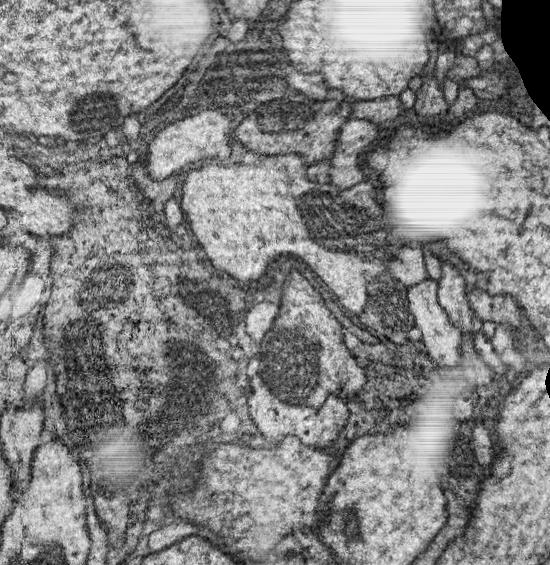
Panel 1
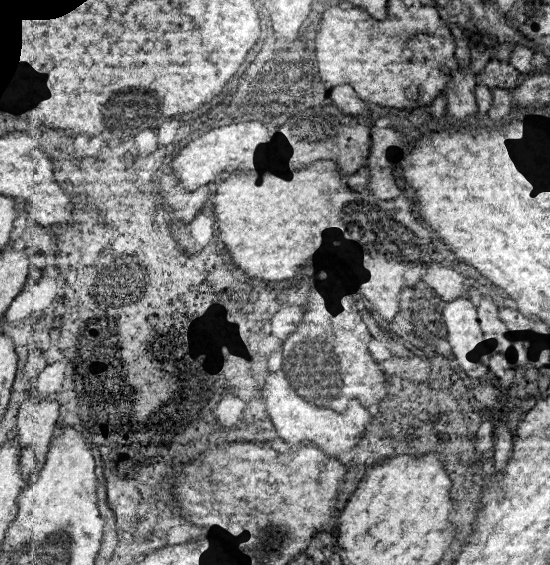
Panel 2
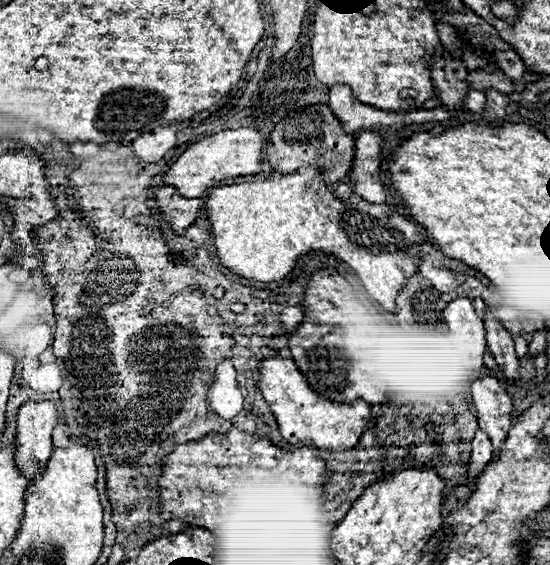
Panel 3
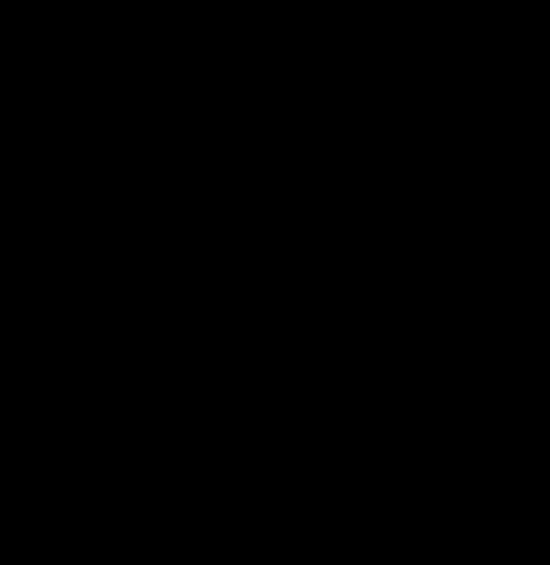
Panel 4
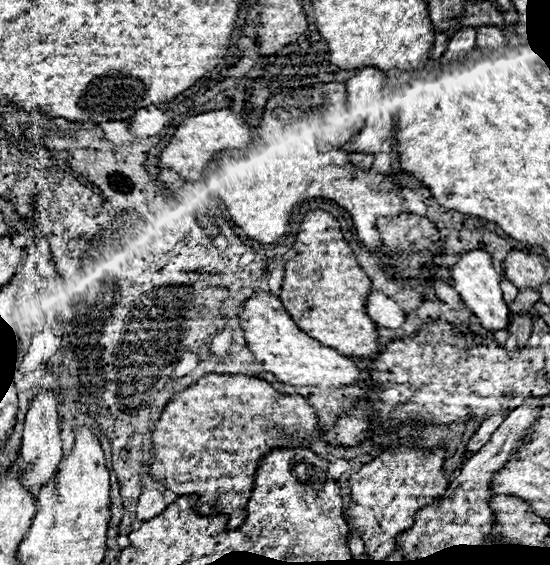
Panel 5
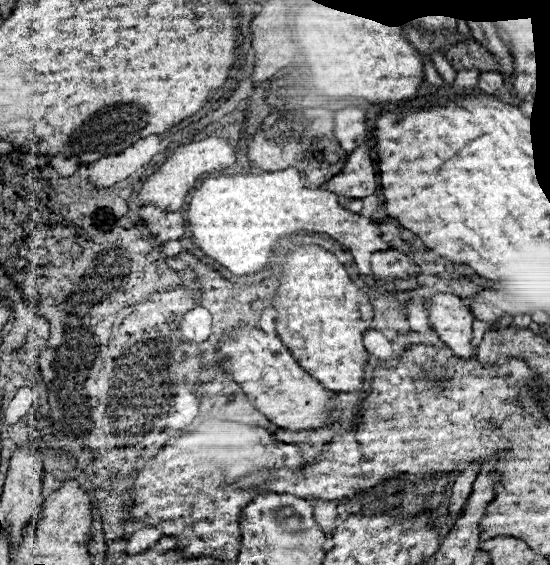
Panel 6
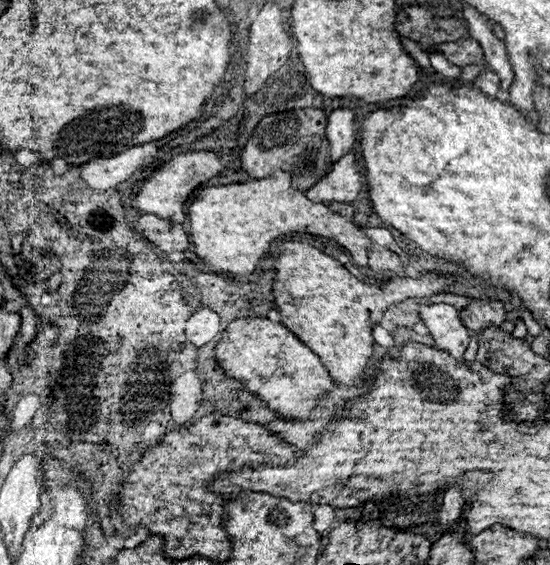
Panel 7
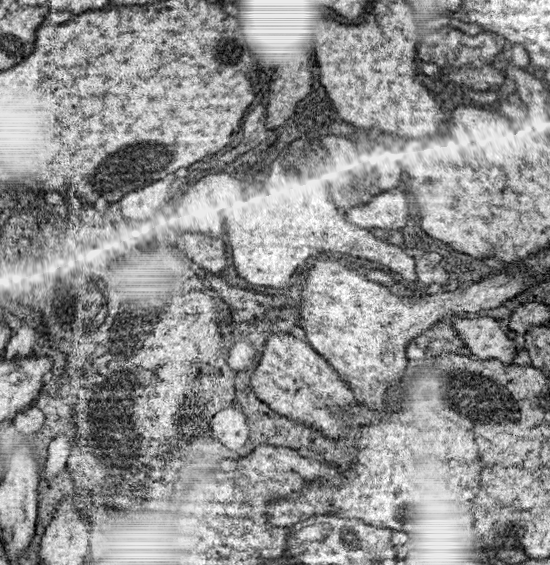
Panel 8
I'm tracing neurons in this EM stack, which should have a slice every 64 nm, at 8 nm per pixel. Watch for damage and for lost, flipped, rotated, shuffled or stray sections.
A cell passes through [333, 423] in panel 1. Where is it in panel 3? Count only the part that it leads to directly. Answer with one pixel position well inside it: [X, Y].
[302, 415]

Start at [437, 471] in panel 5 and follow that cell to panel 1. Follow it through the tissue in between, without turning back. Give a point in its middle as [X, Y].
[387, 483]

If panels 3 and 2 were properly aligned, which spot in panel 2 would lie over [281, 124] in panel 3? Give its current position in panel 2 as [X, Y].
[282, 123]

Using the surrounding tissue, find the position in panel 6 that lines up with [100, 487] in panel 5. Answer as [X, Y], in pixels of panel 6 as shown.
[84, 521]

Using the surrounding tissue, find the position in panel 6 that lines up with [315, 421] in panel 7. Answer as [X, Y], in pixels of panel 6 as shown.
[308, 424]

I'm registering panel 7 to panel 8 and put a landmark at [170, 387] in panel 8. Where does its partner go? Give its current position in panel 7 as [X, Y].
[128, 356]

